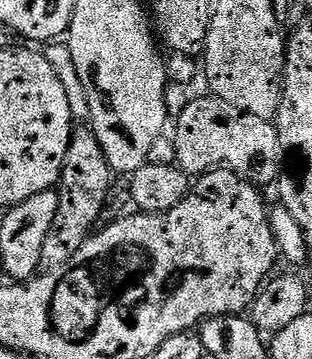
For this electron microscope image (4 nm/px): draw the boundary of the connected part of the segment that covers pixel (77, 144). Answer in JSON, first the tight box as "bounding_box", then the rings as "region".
{"bounding_box":[44,126,114,249],"region":[[[77,126],[71,134],[72,140],[68,143],[66,157],[60,167],[56,215],[52,219],[51,227],[48,228],[48,234],[44,236],[45,248],[72,249],[84,242],[90,229],[97,226],[96,214],[100,211],[100,195],[107,193],[108,182],[114,178],[114,172],[108,166],[106,157],[102,153],[102,145],[98,145],[95,133],[87,126]]]}

